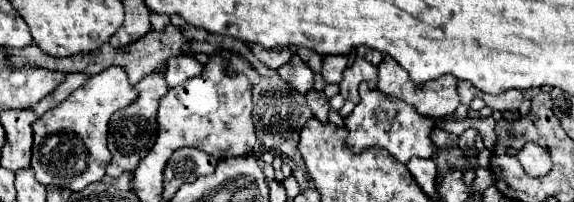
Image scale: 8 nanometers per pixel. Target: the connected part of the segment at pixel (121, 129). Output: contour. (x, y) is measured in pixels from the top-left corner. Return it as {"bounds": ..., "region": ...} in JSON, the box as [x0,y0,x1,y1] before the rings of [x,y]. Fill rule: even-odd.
{"bounds":[107,72,167,178],"region":[[[153,72],[153,74],[145,76],[135,88],[139,92],[139,98],[131,106],[117,110],[111,116],[111,124],[109,124],[109,150],[113,154],[113,160],[107,168],[107,174],[113,178],[121,176],[123,172],[135,170],[139,160],[149,152],[149,148],[155,144],[155,138],[157,138],[155,114],[159,108],[159,100],[167,94],[167,84],[163,78],[163,72]]]}

